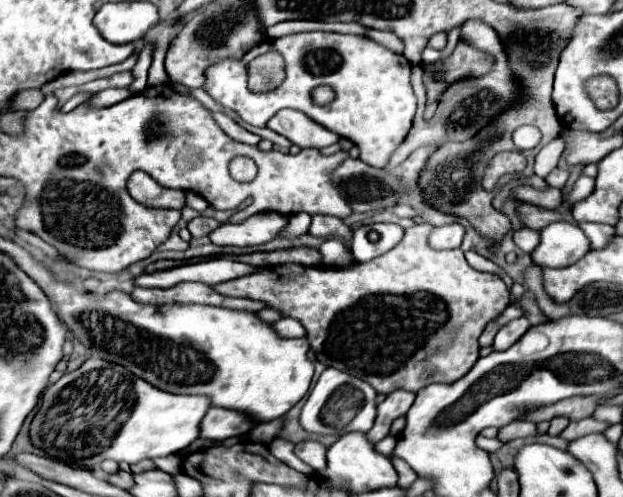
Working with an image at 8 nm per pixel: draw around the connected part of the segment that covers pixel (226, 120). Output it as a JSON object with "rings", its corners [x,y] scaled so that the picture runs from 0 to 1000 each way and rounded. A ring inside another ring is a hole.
{"rings":[[[343,225],[340,229],[343,233],[343,241],[350,245],[350,254],[372,278],[372,282],[379,282],[379,286],[392,286],[392,290],[414,290],[421,278],[417,274],[411,274],[411,270],[404,270],[404,266],[398,266],[398,262],[392,262],[382,245],[376,245],[369,233],[363,233],[360,225]]]}

